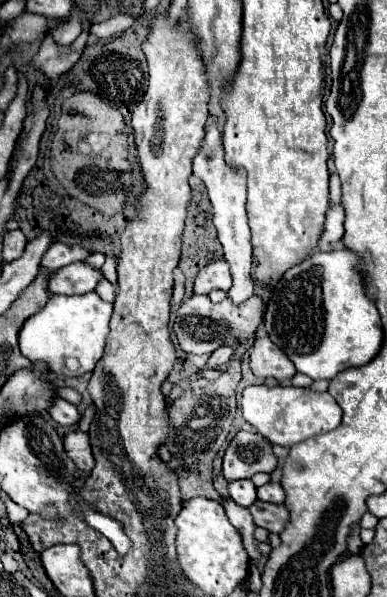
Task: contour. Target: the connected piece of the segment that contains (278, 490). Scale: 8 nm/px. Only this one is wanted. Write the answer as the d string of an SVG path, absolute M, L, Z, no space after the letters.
M268 483L268 485L258 487L258 499L268 501L268 503L284 503L286 493L284 493L284 487L280 483Z

